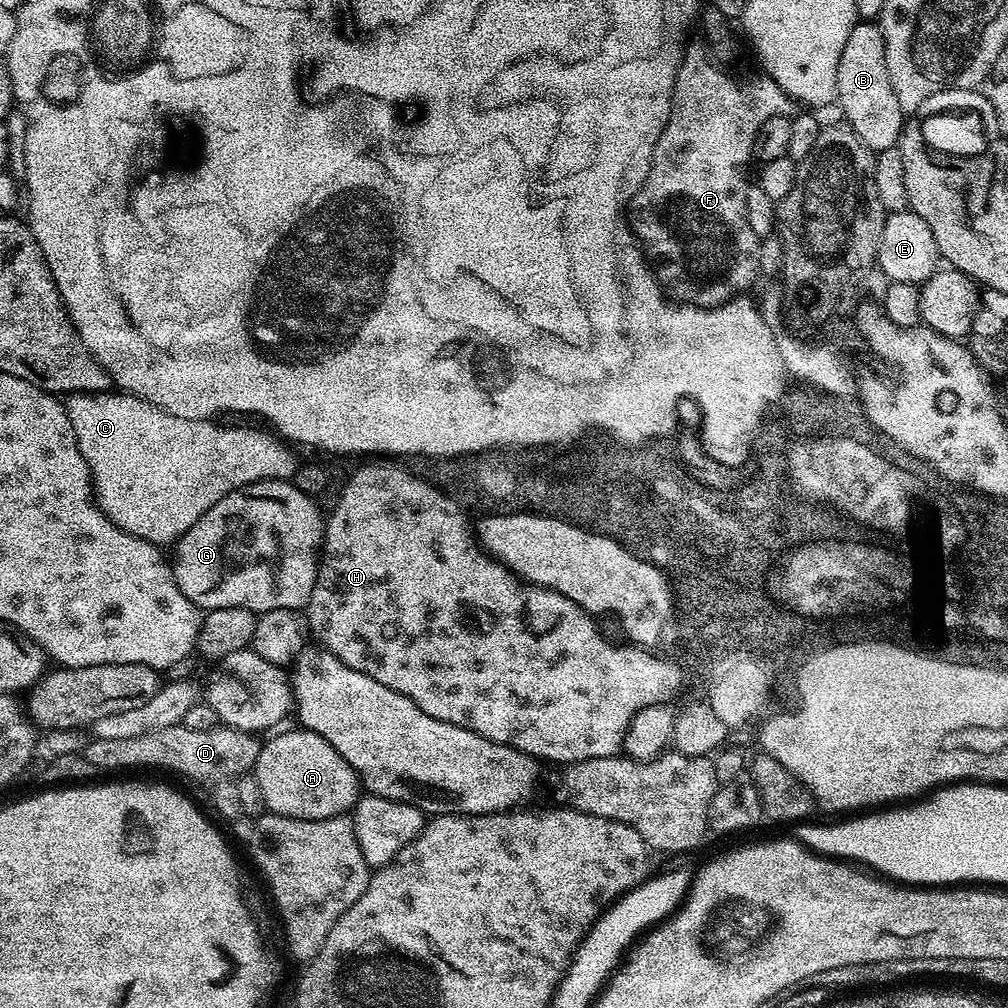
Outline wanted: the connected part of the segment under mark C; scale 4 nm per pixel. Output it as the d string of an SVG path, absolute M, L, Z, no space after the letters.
M109 390L107 392L73 392L71 395L67 397L66 407L68 410L68 417L70 418L70 426L74 430L74 438L78 442L78 446L82 450L82 458L86 458L86 462L88 463L88 468L92 472L92 487L94 489L94 499L97 504L99 504L100 509L104 513L108 515L108 517L114 521L122 530L126 530L130 534L134 534L138 538L142 538L143 540L148 540L151 544L157 546L165 546L164 544L171 545L173 542L180 539L183 536L186 530L190 530L190 526L194 526L194 522L198 522L198 518L202 518L202 514L206 514L206 510L210 510L210 506L214 506L219 500L222 498L226 498L226 494L230 494L234 490L238 490L239 488L244 488L248 484L257 484L260 480L286 480L291 481L296 474L296 470L298 467L298 460L296 460L296 456L291 452L289 445L285 443L283 439L277 438L271 431L268 432L259 432L256 428L227 428L224 424L216 424L220 422L213 422L212 420L191 420L190 418L178 418L174 414L170 414L169 412L163 412L161 408L158 406L154 406L150 402L146 402L143 400L141 396L134 396L130 392L126 392L123 390Z

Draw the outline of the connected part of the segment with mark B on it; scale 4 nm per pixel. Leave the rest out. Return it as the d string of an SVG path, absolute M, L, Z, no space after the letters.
M858 22L850 30L850 38L846 38L846 46L842 46L842 58L838 58L836 100L844 111L843 119L871 152L878 153L899 145L906 114L902 106L898 106L894 86L890 86L890 74L886 70L886 42L879 23Z

